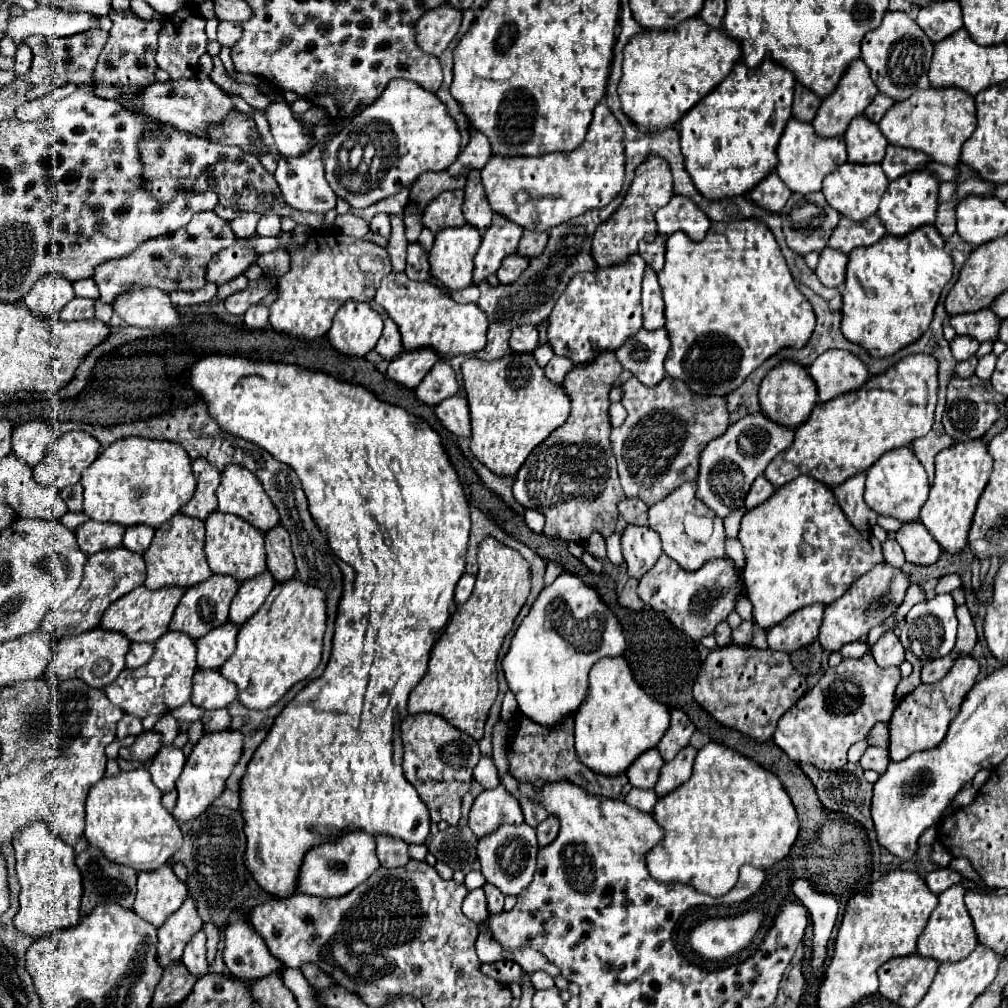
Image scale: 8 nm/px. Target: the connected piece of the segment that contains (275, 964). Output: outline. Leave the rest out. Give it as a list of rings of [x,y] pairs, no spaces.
[[[235,922],[227,928],[223,960],[235,978],[247,982],[261,980],[263,976],[285,968],[283,962],[269,952],[267,944],[251,932],[251,926],[245,926],[245,922]]]

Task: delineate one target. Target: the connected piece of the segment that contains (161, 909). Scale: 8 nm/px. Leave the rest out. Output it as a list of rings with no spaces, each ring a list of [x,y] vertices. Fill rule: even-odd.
[[[169,864],[159,872],[139,872],[133,912],[155,928],[161,928],[161,924],[179,910],[185,896],[187,886],[173,874]]]

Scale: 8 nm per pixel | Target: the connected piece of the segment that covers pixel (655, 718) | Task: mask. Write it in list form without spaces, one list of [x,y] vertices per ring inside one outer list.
[[[603,658],[589,672],[589,694],[575,714],[575,752],[593,772],[603,776],[623,774],[633,760],[659,744],[669,728],[669,708],[651,698],[633,678],[625,658]]]

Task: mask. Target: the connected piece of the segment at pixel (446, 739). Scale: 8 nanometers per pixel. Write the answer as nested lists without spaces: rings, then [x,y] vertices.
[[[419,714],[407,716],[401,722],[401,740],[403,740],[403,774],[409,784],[417,790],[419,798],[427,804],[431,822],[445,820],[455,826],[461,818],[461,802],[471,784],[471,772],[477,766],[481,752],[475,740],[467,734],[451,728],[441,716]]]

